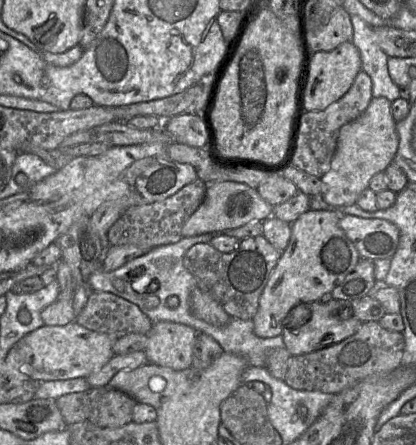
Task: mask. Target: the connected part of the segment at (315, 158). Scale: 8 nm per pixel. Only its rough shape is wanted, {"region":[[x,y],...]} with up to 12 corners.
{"region":[[361,70],[351,88],[301,119],[292,165],[318,178],[336,152],[341,127],[372,98]]}

